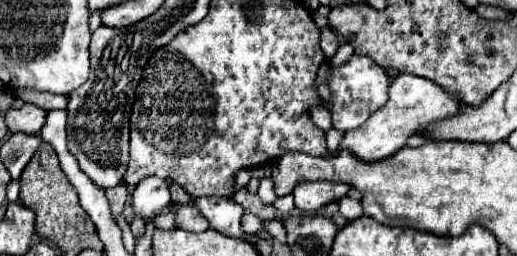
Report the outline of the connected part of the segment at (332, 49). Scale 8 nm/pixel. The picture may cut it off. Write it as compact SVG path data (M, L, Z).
M322 28L320 46L322 46L322 52L324 52L324 56L326 56L328 60L336 54L336 50L338 50L338 46L340 46L340 40L338 40L338 36L336 36L336 32L334 32L332 28Z

